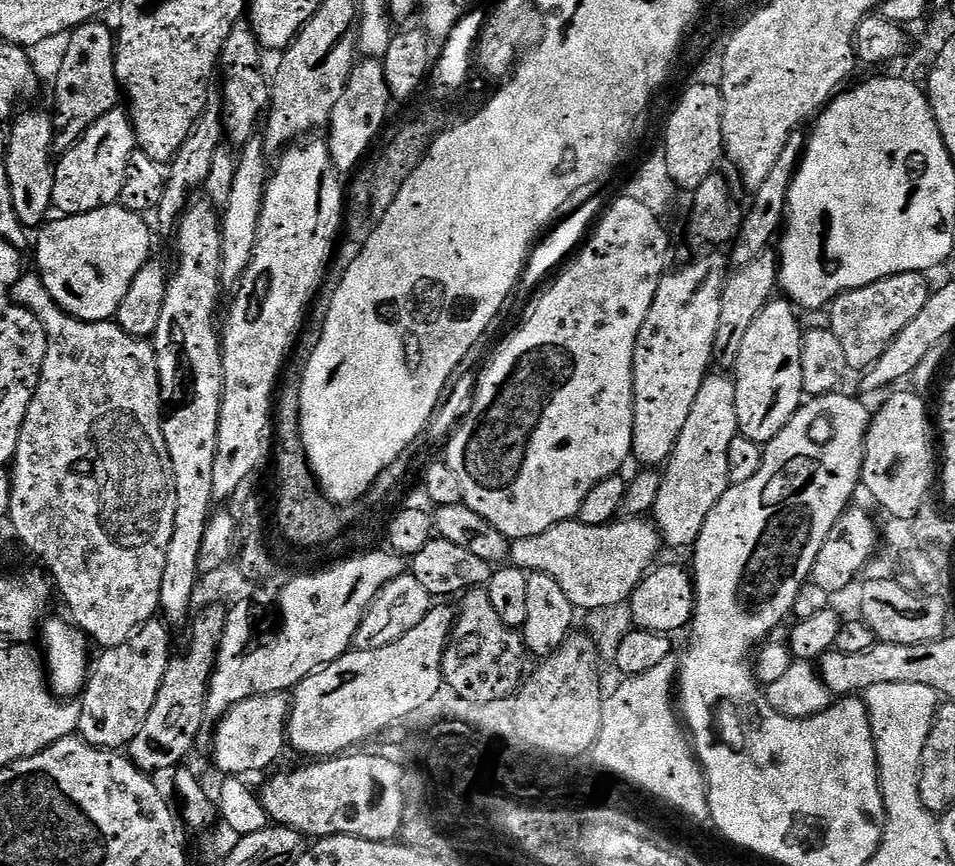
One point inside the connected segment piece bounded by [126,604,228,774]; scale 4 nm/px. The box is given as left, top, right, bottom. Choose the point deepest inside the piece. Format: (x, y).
(175, 721)

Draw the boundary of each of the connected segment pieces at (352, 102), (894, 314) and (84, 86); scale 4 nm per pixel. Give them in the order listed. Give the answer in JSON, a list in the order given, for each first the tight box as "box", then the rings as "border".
[{"box":[326,58,392,174],"border":[[[364,58],[353,63],[350,78],[338,102],[334,102],[334,110],[326,125],[326,133],[328,132],[326,143],[337,173],[352,174],[361,167],[362,161],[369,155],[368,147],[375,142],[376,135],[384,128],[384,119],[388,116],[388,104],[392,103],[392,95],[386,86],[383,63],[376,58]]]},{"box":[826,272,930,369],"border":[[[903,272],[882,278],[870,286],[843,292],[832,301],[826,312],[826,324],[831,328],[834,338],[838,338],[849,369],[873,368],[878,358],[886,354],[886,346],[890,346],[890,342],[894,342],[894,338],[898,338],[898,334],[902,334],[902,330],[906,330],[914,318],[918,318],[930,295],[928,279],[922,272]]]},{"box":[50,22,122,154],"border":[[[104,22],[81,24],[72,29],[67,37],[64,57],[56,72],[56,85],[52,88],[52,100],[56,105],[50,108],[52,117],[52,151],[63,154],[77,144],[86,130],[102,114],[113,111],[121,103],[122,93],[116,82],[116,36]]]}]

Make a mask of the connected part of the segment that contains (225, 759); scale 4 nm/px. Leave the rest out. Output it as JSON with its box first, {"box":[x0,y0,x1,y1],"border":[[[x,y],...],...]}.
{"box":[212,693,290,777],"border":[[[285,693],[255,695],[238,702],[225,714],[219,724],[215,725],[216,737],[212,740],[212,756],[216,759],[216,768],[225,777],[247,777],[247,772],[267,773],[272,763],[280,756],[280,751],[286,748],[286,733],[288,730],[288,713],[290,700]]]}

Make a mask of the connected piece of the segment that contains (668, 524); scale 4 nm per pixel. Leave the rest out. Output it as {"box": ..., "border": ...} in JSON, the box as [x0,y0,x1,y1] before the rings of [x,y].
{"box":[650,374,738,549],"border":[[[709,374],[704,377],[690,409],[690,418],[678,434],[678,442],[672,457],[663,465],[660,477],[658,502],[654,502],[650,516],[659,532],[661,541],[672,548],[691,549],[706,526],[710,510],[728,489],[726,458],[730,455],[730,442],[738,435],[738,414],[736,413],[736,382],[731,375]]]}

